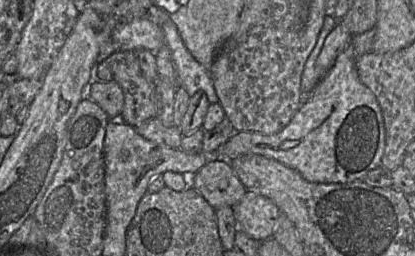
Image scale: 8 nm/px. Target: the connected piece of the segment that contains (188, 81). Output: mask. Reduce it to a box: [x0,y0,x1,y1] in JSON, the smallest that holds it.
[161,20,219,104]

